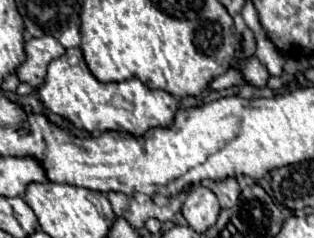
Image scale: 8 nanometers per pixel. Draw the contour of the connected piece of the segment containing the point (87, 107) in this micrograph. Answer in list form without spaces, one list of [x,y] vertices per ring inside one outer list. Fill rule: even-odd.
[[[66,49],[64,55],[52,59],[44,83],[38,87],[38,97],[54,115],[60,115],[74,123],[74,127],[92,131],[128,131],[142,135],[150,127],[166,127],[172,123],[174,113],[178,111],[178,101],[166,91],[148,89],[140,79],[128,79],[122,83],[102,83],[86,67],[82,51]],[[112,101],[123,101],[122,105],[112,105]]]

